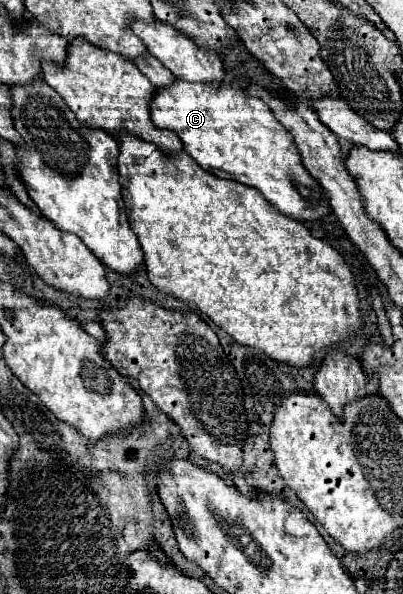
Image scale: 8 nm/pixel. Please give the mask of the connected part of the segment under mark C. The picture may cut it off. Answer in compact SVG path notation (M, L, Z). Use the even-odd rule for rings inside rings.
M174 81L170 87L162 87L162 89L156 91L156 95L154 95L154 99L152 99L152 105L150 105L150 115L152 115L152 123L154 123L158 129L172 129L172 131L176 131L176 135L178 135L178 137L182 139L182 143L184 143L184 151L186 151L186 153L188 153L188 155L190 155L190 157L192 157L202 169L214 173L214 175L220 177L220 179L232 179L232 181L238 181L238 183L244 183L244 185L250 185L250 187L258 189L258 191L262 193L262 197L264 197L272 207L276 207L282 215L286 213L286 217L292 217L292 219L302 221L302 223L318 223L318 221L322 221L324 217L328 217L328 215L332 213L330 201L326 199L326 191L322 191L322 187L318 187L316 179L310 177L308 171L302 167L302 161L300 161L298 149L294 147L294 141L290 139L290 133L288 133L288 131L276 121L276 117L272 115L272 111L268 109L266 103L262 103L262 101L256 99L256 97L246 95L240 87L230 85L230 83L222 83L220 87L216 87L216 85L204 85L204 83L178 83L178 81ZM298 185L310 189L310 197L308 197L308 199L300 195Z

